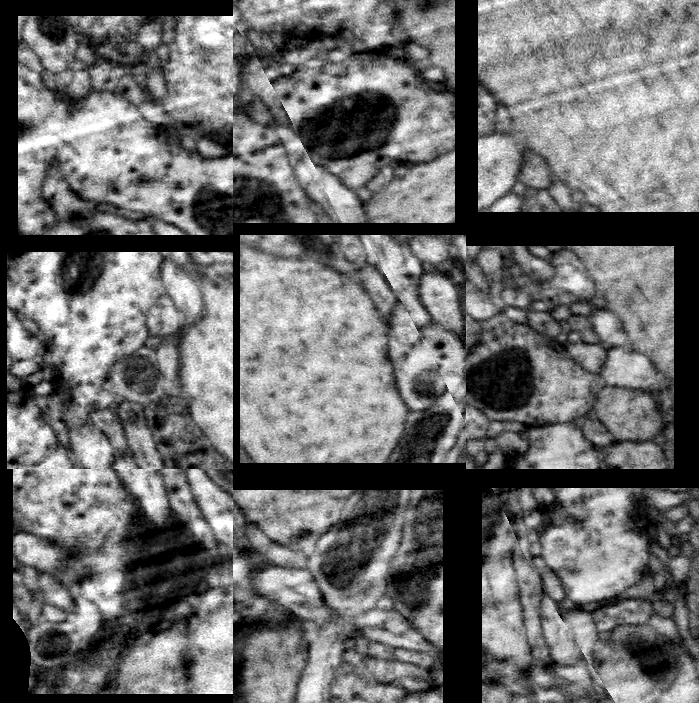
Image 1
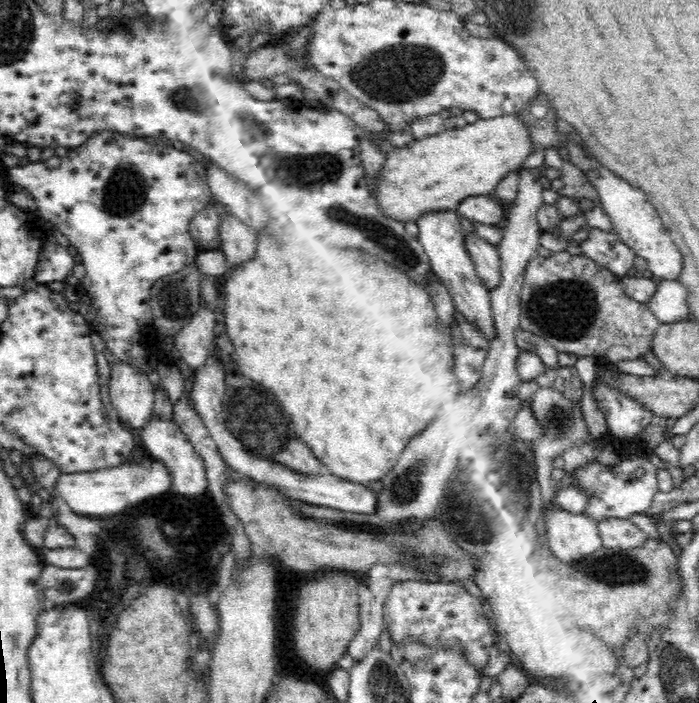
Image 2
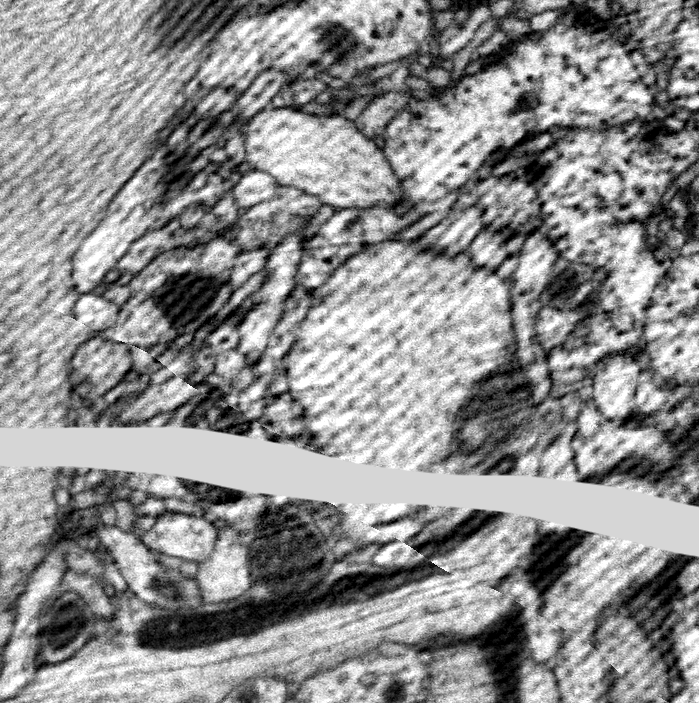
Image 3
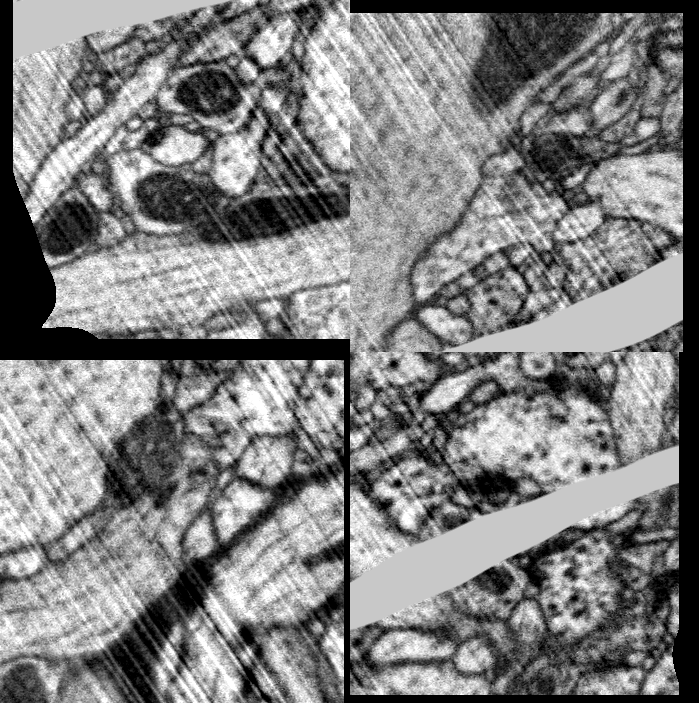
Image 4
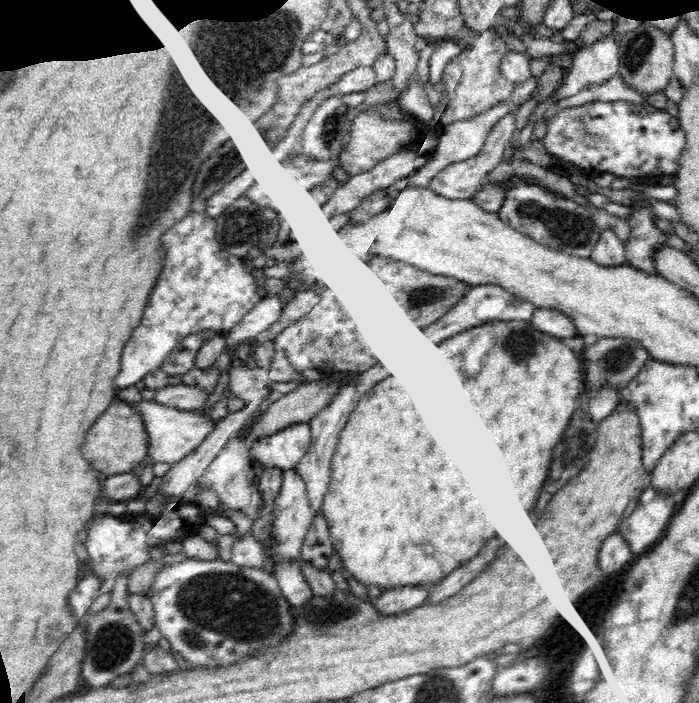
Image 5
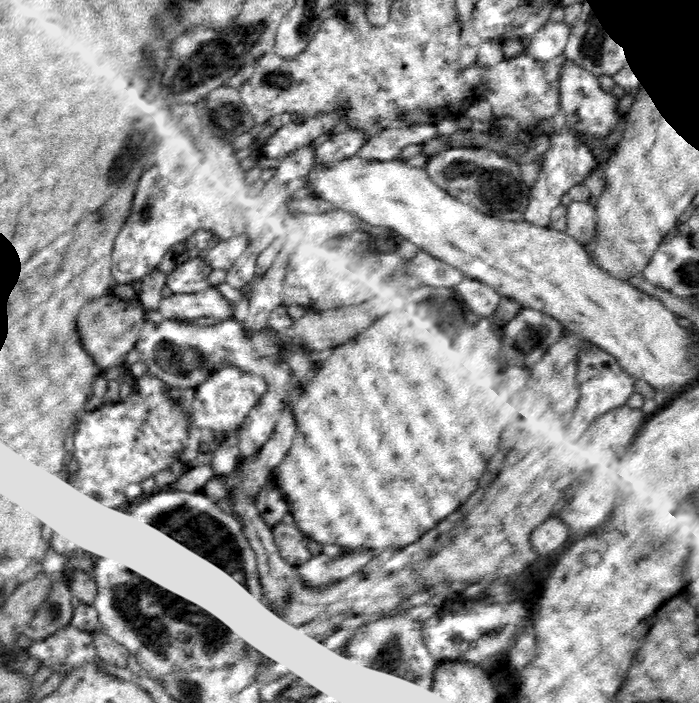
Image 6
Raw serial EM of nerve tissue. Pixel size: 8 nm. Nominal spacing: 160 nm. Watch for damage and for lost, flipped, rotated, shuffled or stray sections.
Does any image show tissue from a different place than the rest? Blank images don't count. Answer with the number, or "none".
none

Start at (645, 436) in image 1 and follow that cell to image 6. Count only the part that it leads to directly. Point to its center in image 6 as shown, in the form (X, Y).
(109, 328)

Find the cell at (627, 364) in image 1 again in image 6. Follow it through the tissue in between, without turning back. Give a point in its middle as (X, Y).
(186, 355)

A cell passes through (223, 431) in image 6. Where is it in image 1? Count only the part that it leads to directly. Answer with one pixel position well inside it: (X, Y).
(399, 270)

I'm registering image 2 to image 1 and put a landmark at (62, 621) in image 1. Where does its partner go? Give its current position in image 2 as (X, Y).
(79, 565)

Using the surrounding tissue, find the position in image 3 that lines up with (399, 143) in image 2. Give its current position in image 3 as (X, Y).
(340, 117)

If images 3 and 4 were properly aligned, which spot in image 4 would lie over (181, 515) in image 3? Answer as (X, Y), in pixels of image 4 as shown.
(184, 132)

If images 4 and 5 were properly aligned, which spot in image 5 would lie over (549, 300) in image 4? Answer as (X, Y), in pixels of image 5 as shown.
(254, 386)

